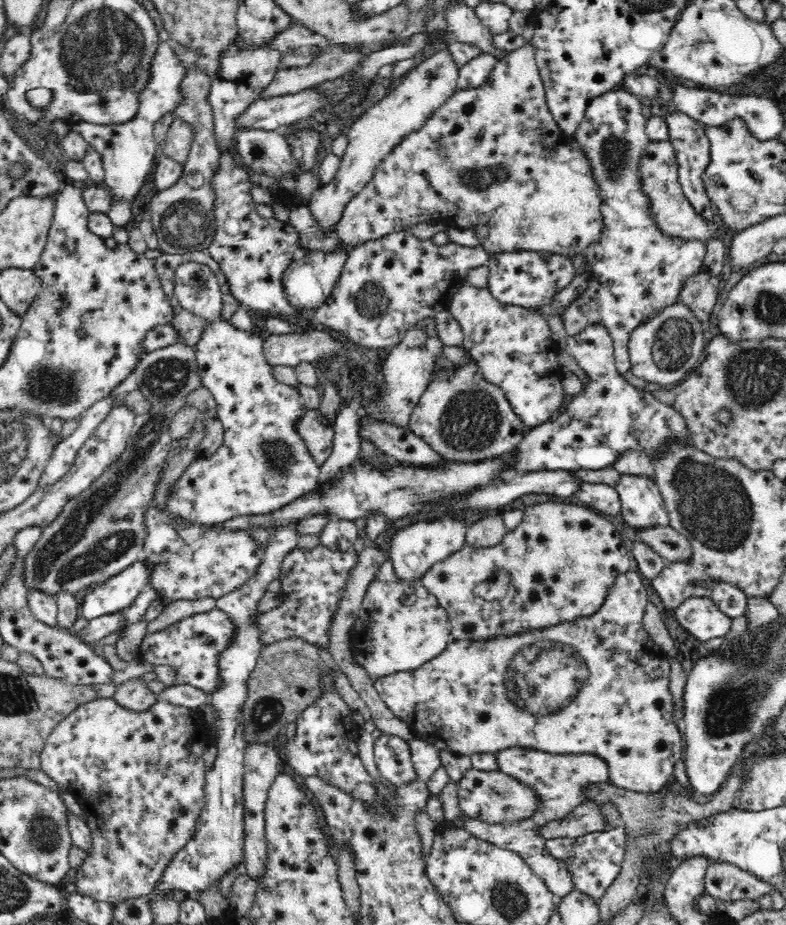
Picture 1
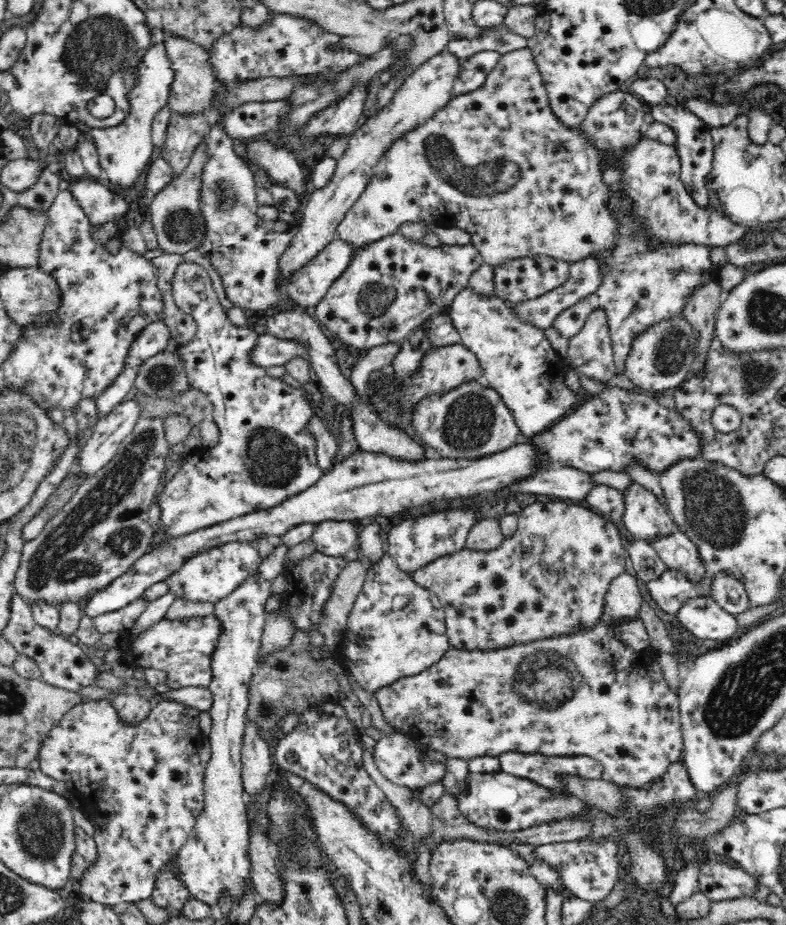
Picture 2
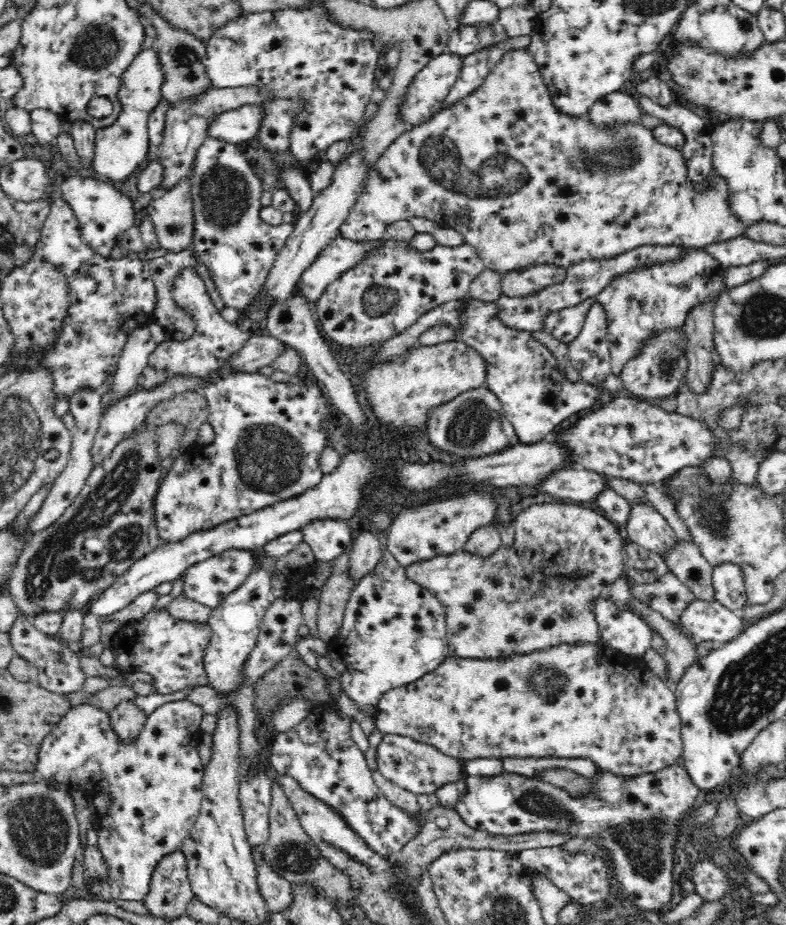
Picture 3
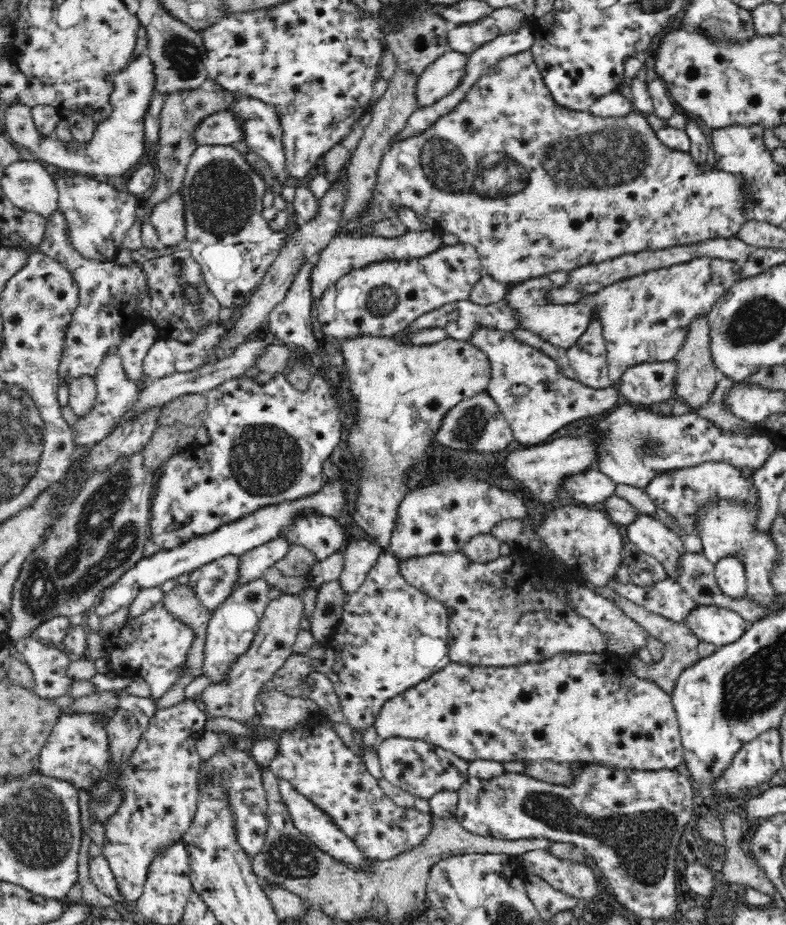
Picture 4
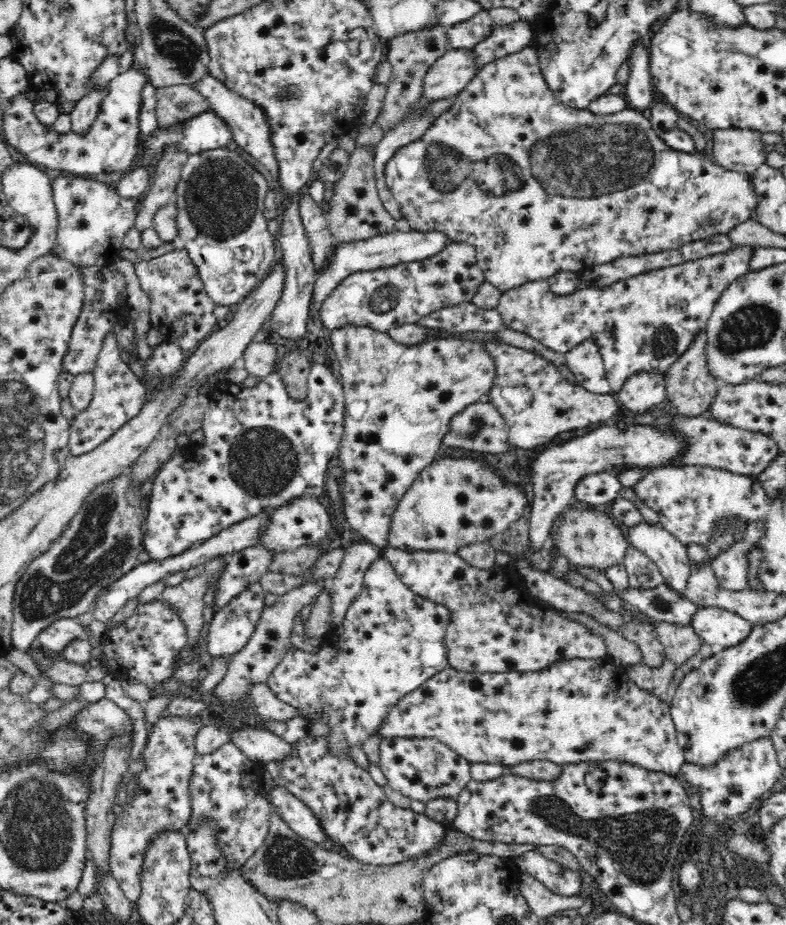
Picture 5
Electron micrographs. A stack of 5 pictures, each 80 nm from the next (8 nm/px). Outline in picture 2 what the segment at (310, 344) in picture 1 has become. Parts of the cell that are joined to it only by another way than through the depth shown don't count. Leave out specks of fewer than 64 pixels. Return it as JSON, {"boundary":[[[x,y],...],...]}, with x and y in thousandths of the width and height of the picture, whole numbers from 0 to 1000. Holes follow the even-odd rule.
{"boundary":[[[337,361],[326,365],[326,374],[316,381],[316,388],[322,396],[341,399],[346,396],[361,396],[372,385],[389,388],[387,374],[366,368],[351,365],[349,362]]]}

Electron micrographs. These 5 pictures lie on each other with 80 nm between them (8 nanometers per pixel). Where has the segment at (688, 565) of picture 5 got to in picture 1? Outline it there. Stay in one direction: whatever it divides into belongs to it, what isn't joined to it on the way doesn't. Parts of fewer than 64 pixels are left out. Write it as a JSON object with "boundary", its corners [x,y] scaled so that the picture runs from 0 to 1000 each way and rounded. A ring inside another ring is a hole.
{"boundary":[[[795,512],[789,516],[782,529],[790,541],[793,561],[809,575],[852,568],[838,525],[830,518]]]}

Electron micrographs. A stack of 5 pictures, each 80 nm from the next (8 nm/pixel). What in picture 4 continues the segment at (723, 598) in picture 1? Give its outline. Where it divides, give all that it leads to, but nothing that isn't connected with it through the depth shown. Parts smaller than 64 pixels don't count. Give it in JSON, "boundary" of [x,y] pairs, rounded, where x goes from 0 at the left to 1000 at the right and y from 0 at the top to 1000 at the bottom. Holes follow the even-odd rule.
{"boundary":[[[921,601],[908,609],[913,635],[921,643],[939,648],[950,642],[949,616],[947,609],[938,601]]]}

